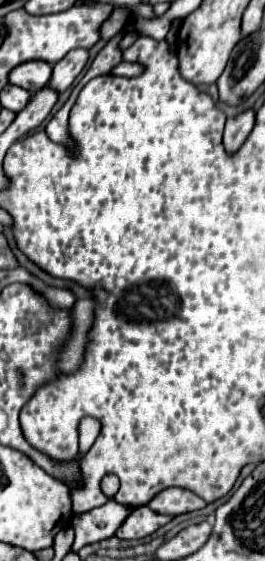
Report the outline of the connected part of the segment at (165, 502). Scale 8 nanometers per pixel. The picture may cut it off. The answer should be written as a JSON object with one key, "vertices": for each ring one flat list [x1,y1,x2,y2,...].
{"vertices":[[179,487,165,489,161,495,157,495,157,499,153,499,153,503,149,503,153,511,163,515,181,515,181,513,203,509,205,505,207,503,199,499,195,493,189,493]]}

